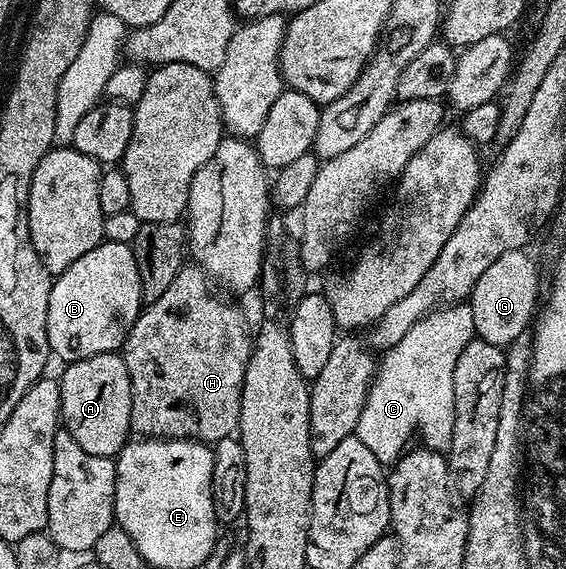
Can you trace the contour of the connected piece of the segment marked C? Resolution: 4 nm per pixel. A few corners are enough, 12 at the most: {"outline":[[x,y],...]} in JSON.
{"outline":[[467,304],[430,310],[382,355],[357,436],[391,464],[453,440]]}

